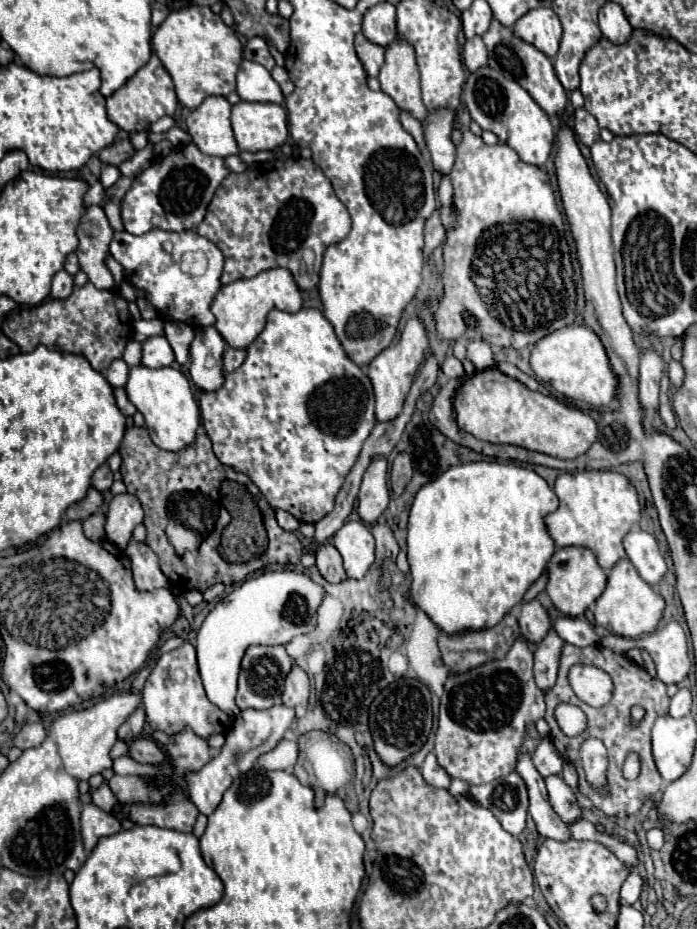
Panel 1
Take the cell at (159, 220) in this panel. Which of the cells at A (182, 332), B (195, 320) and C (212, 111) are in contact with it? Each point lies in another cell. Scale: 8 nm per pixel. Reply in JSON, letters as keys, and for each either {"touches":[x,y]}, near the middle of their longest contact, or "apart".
{"A":"apart","B":{"touches":[158,228]},"C":{"touches":[204,152]}}

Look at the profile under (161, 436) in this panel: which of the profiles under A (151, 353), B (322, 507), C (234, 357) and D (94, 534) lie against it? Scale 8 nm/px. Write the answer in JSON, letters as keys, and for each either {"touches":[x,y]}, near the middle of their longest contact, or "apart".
{"A":{"touches":[155,367]},"B":{"touches":[199,411]},"C":"apart","D":"apart"}

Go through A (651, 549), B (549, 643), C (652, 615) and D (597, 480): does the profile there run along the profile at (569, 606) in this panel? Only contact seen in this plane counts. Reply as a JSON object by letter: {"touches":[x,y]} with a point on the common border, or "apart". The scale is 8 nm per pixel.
{"A":"apart","B":"apart","C":{"touches":[602,591]},"D":{"touches":[589,550]}}

